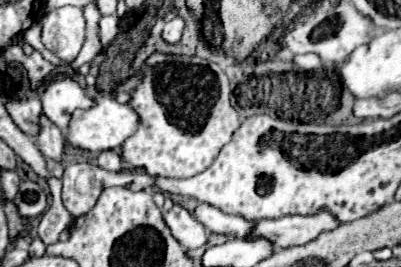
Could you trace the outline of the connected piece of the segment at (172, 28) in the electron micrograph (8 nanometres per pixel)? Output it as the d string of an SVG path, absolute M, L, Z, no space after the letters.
M174 17L172 21L168 21L168 23L164 25L162 39L164 39L166 43L172 43L172 45L176 45L176 43L180 43L182 29L184 29L184 21L182 21L180 17Z

